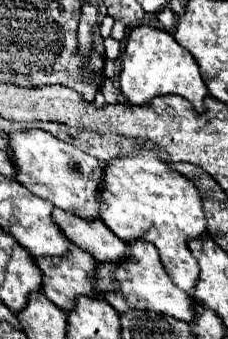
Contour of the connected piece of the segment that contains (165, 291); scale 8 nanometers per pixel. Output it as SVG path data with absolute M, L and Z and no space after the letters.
M133 241L129 245L131 245L131 255L127 259L101 263L101 275L97 275L97 287L105 291L105 299L115 307L117 313L127 313L131 309L147 309L193 323L195 321L193 299L171 281L159 259L157 247L145 241Z

